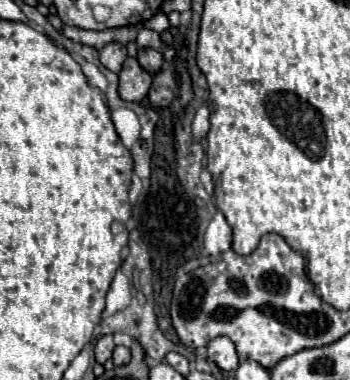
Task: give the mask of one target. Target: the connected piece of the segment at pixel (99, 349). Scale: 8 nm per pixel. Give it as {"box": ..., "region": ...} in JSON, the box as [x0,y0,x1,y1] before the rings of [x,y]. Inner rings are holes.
{"box":[95,334,115,364],"region":[[[113,334],[101,336],[101,338],[99,338],[99,342],[95,344],[95,360],[97,360],[97,362],[101,362],[101,364],[105,364],[105,360],[109,360],[109,358],[111,358],[113,348],[115,348],[115,344],[113,344]]]}

